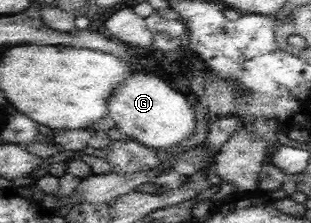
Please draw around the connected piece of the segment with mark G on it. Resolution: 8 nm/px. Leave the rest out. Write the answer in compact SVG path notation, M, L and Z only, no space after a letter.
M136 70L115 84L105 98L105 107L107 114L116 122L115 127L130 139L147 147L166 150L193 135L196 117L193 106L186 99L163 79Z

